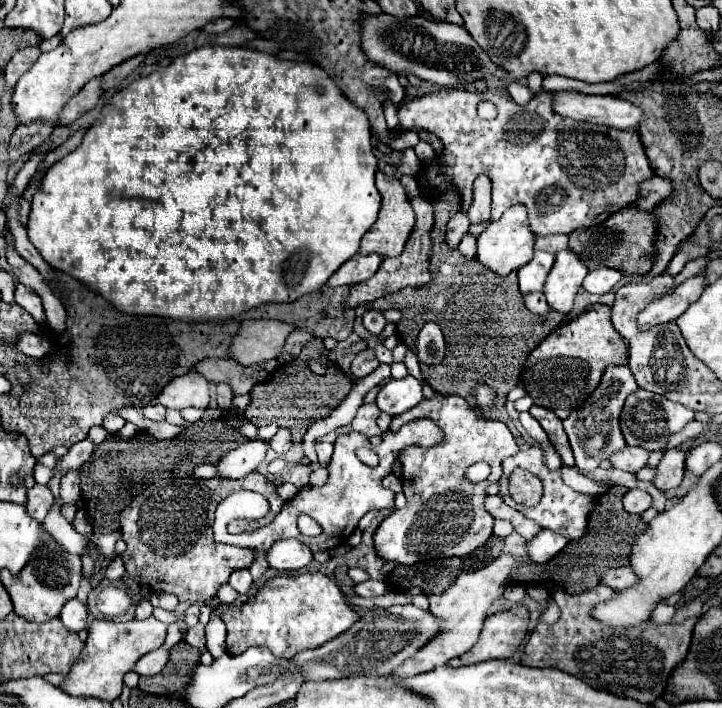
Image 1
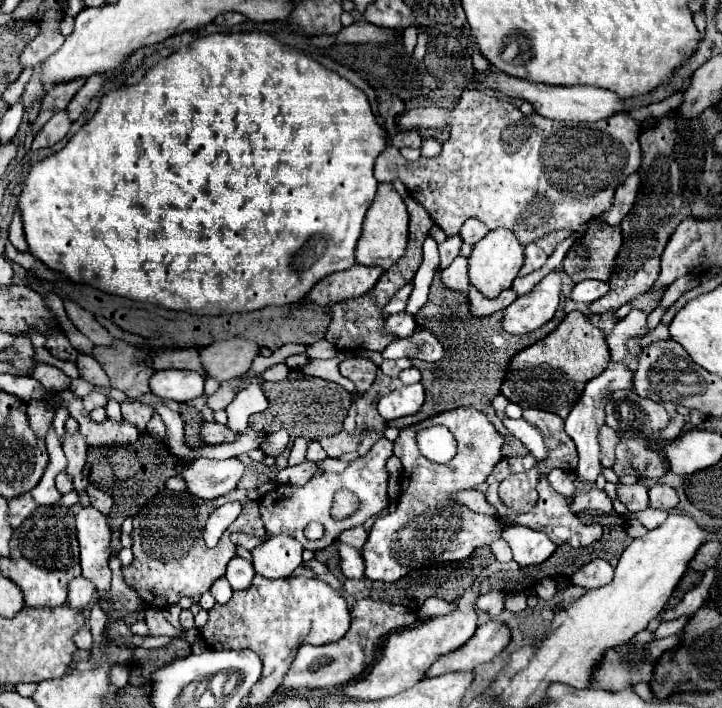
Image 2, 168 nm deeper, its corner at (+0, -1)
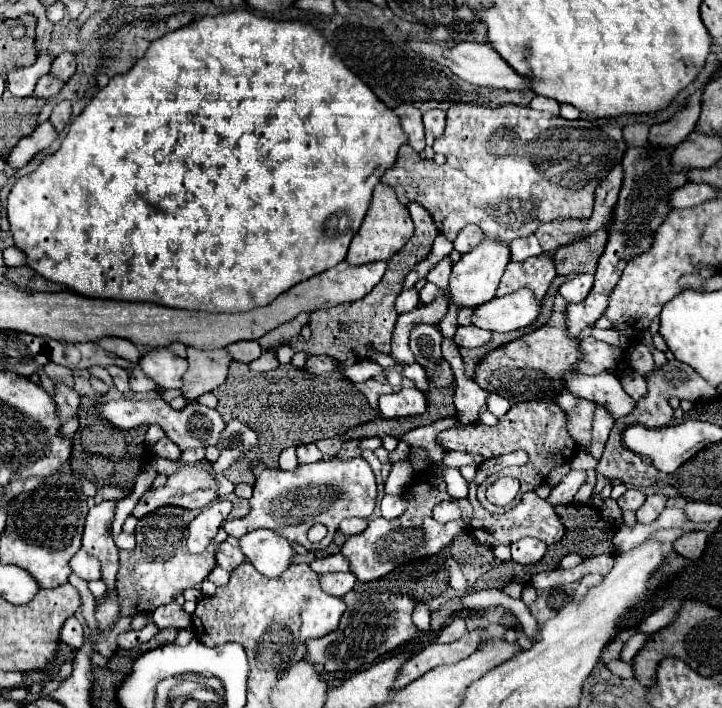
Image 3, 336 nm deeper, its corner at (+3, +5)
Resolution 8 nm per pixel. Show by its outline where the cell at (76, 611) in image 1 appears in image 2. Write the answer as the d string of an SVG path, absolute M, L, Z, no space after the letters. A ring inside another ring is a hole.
M78 576L78 578L74 578L74 580L70 582L70 586L68 586L68 602L66 602L66 604L68 604L72 610L76 610L78 614L84 614L86 608L88 608L88 604L90 604L92 598L94 598L94 592L96 592L94 584L88 582L84 576Z

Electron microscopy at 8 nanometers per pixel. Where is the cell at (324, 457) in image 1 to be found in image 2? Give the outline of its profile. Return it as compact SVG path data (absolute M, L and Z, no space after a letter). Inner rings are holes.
M314 440L314 442L310 442L310 446L308 446L306 458L308 458L310 462L316 462L316 460L324 460L324 458L328 458L328 454L326 454L326 450L320 446L320 442Z

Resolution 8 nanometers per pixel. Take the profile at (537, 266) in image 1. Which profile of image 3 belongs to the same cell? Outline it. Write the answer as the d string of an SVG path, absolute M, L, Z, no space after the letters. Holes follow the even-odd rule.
M533 234L527 236L527 238L513 240L507 246L509 246L509 252L511 252L511 260L515 260L515 262L521 262L521 260L531 258L531 256L539 256L543 252L541 246L539 246L539 240Z

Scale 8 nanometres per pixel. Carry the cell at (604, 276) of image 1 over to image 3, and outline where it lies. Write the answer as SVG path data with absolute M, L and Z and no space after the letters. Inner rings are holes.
M577 274L573 278L569 278L561 288L559 294L567 300L567 302L583 302L589 294L593 286L593 276L591 274Z

